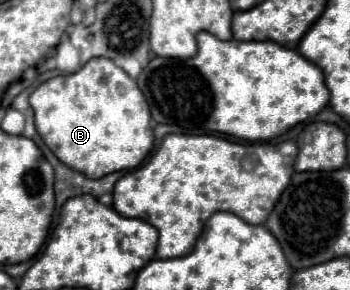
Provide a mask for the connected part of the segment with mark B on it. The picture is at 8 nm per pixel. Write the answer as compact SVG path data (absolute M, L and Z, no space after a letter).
M95 57L77 73L47 79L31 93L29 103L35 111L35 127L45 145L61 163L89 179L135 169L153 147L147 99L137 83L111 59Z

